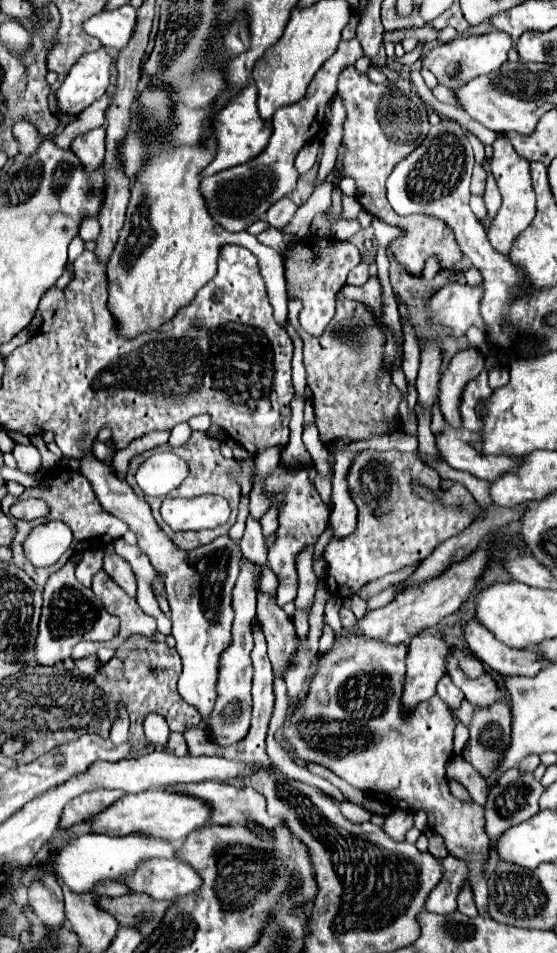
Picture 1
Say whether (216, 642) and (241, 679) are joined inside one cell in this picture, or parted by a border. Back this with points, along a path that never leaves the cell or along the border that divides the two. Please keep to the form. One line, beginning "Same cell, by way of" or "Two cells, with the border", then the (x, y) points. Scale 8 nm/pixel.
Two cells, with the border (214, 708), (215, 701), (218, 699), (217, 687), (221, 666), (220, 656), (230, 646), (232, 641), (232, 626), (235, 612), (231, 606)

